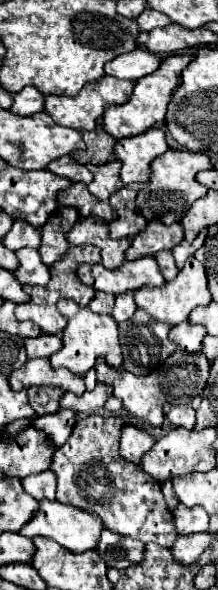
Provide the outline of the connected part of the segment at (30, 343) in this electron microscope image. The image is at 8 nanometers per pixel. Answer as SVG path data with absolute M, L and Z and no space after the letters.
M40 335L36 339L24 339L28 359L32 359L32 357L50 357L52 353L56 353L60 349L60 345L62 345L60 335Z

